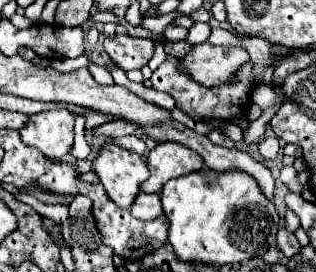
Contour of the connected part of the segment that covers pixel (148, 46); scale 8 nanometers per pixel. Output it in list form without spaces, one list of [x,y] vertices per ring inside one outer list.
[[[115,34],[113,38],[105,38],[103,46],[111,60],[125,72],[143,68],[155,52],[155,44],[151,40],[131,38],[127,34]]]

